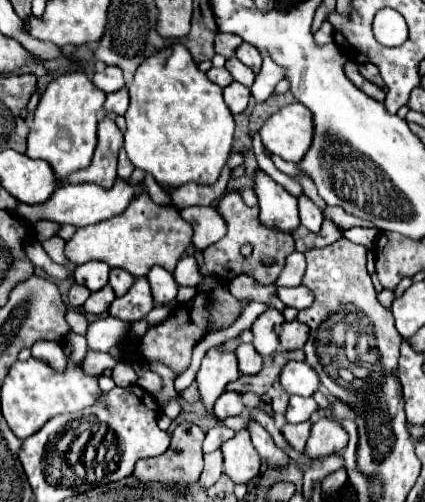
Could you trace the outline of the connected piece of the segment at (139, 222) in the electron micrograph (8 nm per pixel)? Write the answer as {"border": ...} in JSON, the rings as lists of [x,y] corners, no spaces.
{"border":[[[140,195],[120,217],[102,221],[100,225],[80,227],[66,241],[64,255],[70,263],[82,265],[88,261],[104,261],[110,267],[126,269],[134,277],[148,275],[150,267],[160,265],[166,271],[174,271],[184,249],[190,245],[192,227],[180,217],[172,205],[156,205],[148,195]]]}

